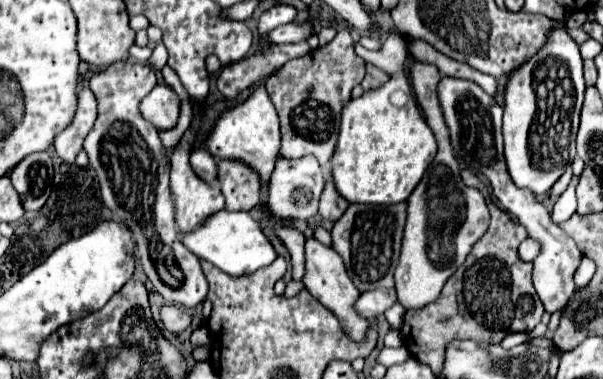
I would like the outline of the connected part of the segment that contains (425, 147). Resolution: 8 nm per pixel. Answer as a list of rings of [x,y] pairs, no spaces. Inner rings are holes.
[[[393,30],[385,40],[383,50],[371,52],[355,42],[355,54],[361,56],[365,62],[373,62],[375,66],[387,70],[391,74],[391,80],[377,90],[365,92],[361,98],[351,100],[343,108],[339,140],[329,162],[335,188],[349,204],[405,202],[437,152],[435,136],[417,108],[415,96],[403,70],[407,44],[403,36]],[[395,92],[403,94],[401,104],[393,102]]]

